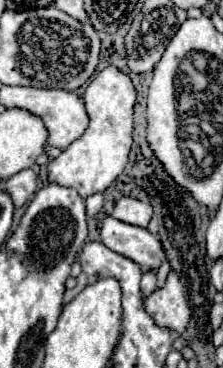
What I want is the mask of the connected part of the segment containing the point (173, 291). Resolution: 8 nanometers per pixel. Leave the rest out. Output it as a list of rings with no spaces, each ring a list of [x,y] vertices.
[[[170,272],[166,286],[156,290],[144,302],[144,306],[158,326],[164,326],[166,330],[176,334],[186,332],[190,322],[190,306],[186,298],[186,288],[178,280],[176,272]]]

